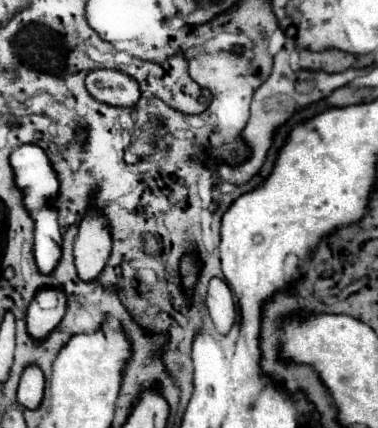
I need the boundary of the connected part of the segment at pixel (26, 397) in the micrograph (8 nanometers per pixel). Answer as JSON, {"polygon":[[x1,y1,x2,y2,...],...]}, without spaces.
{"polygon":[[28,366,20,378,18,386,18,404,22,408,38,408,44,394,44,374,38,366]]}

